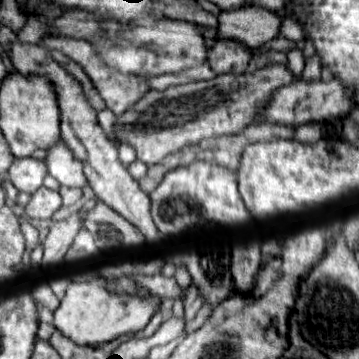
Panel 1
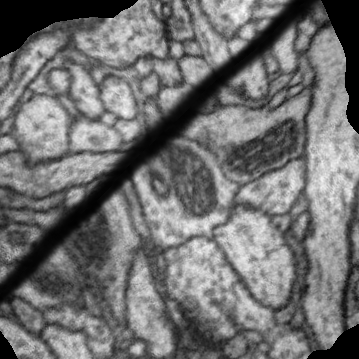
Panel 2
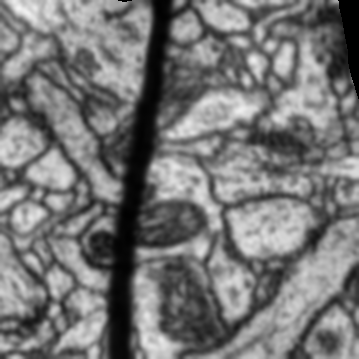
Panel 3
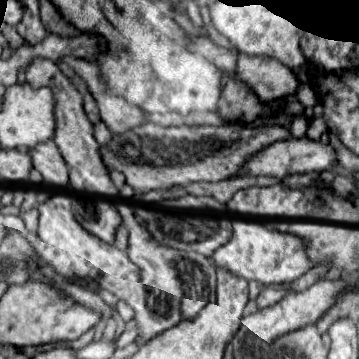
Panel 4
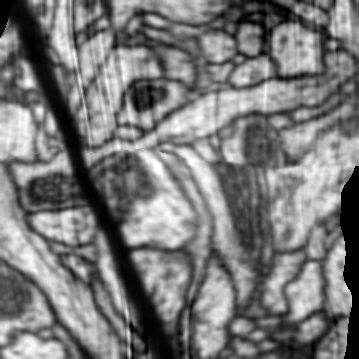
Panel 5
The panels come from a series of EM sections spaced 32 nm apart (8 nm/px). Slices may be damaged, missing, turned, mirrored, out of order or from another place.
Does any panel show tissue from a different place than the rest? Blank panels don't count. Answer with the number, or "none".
none

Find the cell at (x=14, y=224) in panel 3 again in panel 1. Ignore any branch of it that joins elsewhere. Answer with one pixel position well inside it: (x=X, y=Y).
(x=43, y=204)

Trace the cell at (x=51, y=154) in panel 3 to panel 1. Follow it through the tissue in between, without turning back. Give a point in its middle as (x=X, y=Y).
(x=66, y=170)

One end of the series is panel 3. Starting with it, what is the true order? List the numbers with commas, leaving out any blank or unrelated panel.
3, 2, 5, 4, 1

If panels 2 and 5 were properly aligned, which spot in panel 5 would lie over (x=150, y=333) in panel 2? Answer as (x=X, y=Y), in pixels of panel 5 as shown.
(x=215, y=322)

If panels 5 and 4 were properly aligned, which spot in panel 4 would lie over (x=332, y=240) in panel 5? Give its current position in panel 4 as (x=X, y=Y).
(x=219, y=35)

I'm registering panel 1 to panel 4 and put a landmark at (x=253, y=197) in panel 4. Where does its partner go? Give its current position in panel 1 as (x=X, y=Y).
(x=262, y=158)

